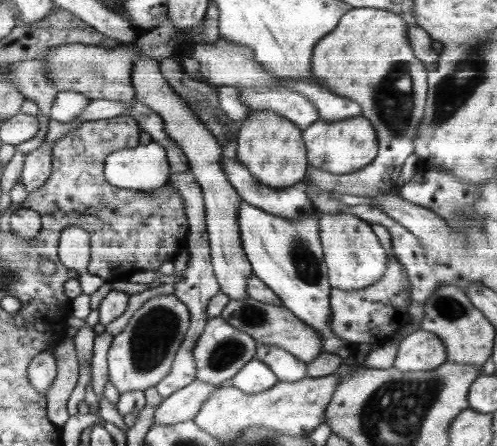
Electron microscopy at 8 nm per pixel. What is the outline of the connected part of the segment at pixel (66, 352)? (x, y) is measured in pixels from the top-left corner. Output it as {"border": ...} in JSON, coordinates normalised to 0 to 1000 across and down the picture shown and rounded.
{"border":[[[131,753],[109,785],[109,803],[113,805],[113,843],[99,874],[93,874],[93,926],[97,939],[123,960],[139,937],[133,906],[161,843],[161,816],[149,762]]]}

